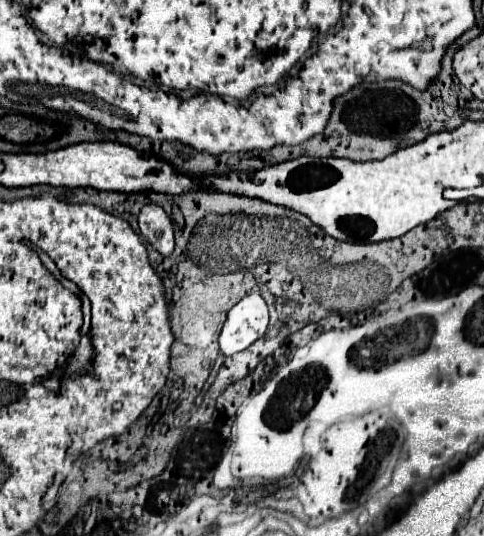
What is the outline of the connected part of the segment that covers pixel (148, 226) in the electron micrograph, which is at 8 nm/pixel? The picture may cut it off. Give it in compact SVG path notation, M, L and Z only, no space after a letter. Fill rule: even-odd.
M144 205L138 215L138 227L144 241L148 241L160 255L174 251L172 221L158 205Z

